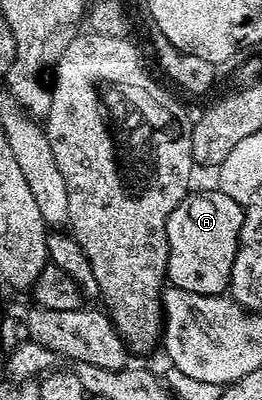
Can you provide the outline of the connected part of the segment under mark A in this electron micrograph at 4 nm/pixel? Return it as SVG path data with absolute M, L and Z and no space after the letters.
M219 189L196 191L187 194L186 200L172 209L172 217L168 217L166 278L188 293L221 295L230 286L244 207Z

